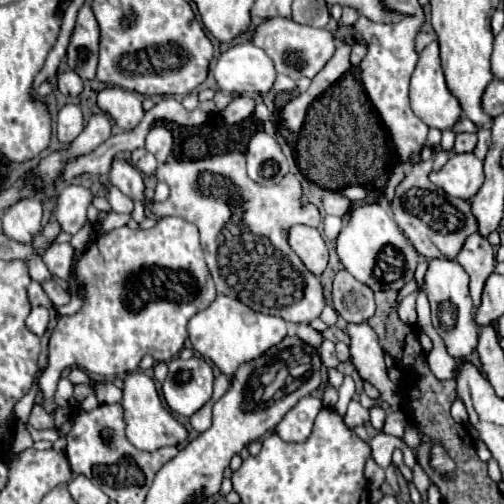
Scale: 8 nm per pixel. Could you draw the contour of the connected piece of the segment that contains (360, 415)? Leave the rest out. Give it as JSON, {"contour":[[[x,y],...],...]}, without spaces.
{"contour":[[[350,400],[348,404],[348,412],[346,412],[346,426],[352,428],[352,426],[358,426],[358,424],[366,424],[370,420],[370,412],[368,408],[364,408],[358,400]]]}

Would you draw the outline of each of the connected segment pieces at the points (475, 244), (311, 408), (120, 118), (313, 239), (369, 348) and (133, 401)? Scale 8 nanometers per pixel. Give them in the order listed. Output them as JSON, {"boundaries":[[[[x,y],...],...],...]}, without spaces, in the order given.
{"boundaries":[[[[472,234],[462,252],[456,258],[458,264],[462,264],[462,268],[466,270],[466,274],[470,276],[470,296],[472,296],[472,312],[478,310],[480,304],[480,296],[482,296],[482,288],[486,278],[494,272],[496,260],[494,260],[494,250],[490,246],[490,242],[482,236],[482,234]]],[[[304,396],[276,426],[274,434],[278,434],[286,442],[304,442],[310,432],[316,414],[322,410],[322,400],[314,396]]],[[[104,88],[98,92],[96,104],[102,112],[106,112],[122,130],[130,130],[138,126],[144,116],[142,100],[138,94],[122,90],[122,88]]],[[[294,226],[290,230],[290,246],[300,256],[304,266],[316,274],[322,276],[328,266],[328,246],[322,238],[322,234],[316,228],[310,226]]],[[[348,324],[350,336],[350,354],[352,362],[362,376],[362,380],[372,382],[380,390],[380,398],[392,406],[392,410],[402,410],[402,396],[398,394],[398,386],[388,378],[384,366],[384,350],[378,344],[376,332],[366,324]]],[[[134,372],[124,380],[124,416],[126,416],[126,438],[144,452],[154,452],[162,446],[180,446],[188,440],[188,430],[162,406],[154,380],[142,372]]]]}

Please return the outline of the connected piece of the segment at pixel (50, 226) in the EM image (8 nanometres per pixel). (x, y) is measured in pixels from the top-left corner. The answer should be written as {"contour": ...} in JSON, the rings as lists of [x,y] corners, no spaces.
{"contour":[[[50,220],[44,228],[42,228],[42,232],[32,240],[32,246],[34,246],[34,250],[42,256],[42,252],[46,252],[46,248],[50,248],[50,244],[54,244],[54,240],[56,240],[56,236],[62,232],[62,228],[58,228],[58,224],[54,224],[54,220]]]}

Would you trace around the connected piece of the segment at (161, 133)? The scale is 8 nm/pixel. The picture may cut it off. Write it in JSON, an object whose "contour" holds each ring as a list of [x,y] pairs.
{"contour":[[[154,126],[150,128],[146,136],[146,150],[156,156],[156,160],[162,164],[168,154],[172,152],[172,132],[164,126]]]}

